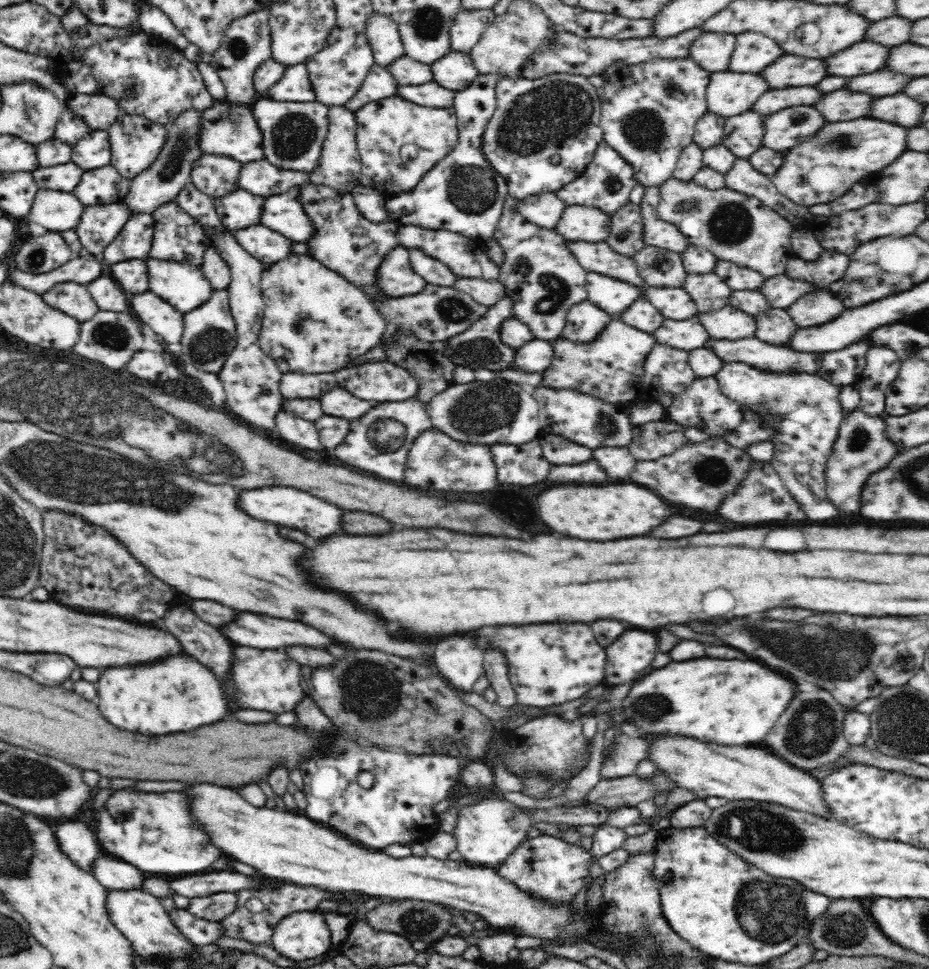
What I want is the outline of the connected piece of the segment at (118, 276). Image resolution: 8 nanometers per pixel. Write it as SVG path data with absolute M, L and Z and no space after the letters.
M144 259L114 263L110 266L110 272L126 293L135 295L149 290L148 267Z

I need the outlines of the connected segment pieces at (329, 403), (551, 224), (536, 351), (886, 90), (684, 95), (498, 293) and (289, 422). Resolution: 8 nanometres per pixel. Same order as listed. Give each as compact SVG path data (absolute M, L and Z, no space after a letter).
M342 388L330 390L328 394L324 394L320 398L320 402L322 402L326 414L348 418L348 420L354 420L354 418L364 416L372 406L377 405L376 402L362 400L350 394L350 392L346 392L346 390L342 390Z
M543 193L526 198L516 209L528 222L544 229L554 229L566 206L557 194Z
M532 339L516 349L514 362L510 368L522 372L543 372L552 364L554 349L551 341Z
M880 70L880 72L874 72L874 74L852 78L846 84L846 88L860 90L860 92L866 92L866 94L872 94L872 96L892 96L892 94L902 92L908 82L910 82L910 78L904 76L904 74Z
M690 57L657 58L624 65L602 86L603 140L633 167L643 187L659 187L673 178L680 153L693 141L696 123L706 114L710 74Z
M460 277L454 281L453 287L456 290L472 296L479 304L490 308L498 304L504 298L504 285L499 279L488 279L478 277Z
M282 408L276 414L276 426L278 426L282 438L288 442L294 442L294 444L308 448L308 450L320 450L322 448L318 442L318 432L310 420L302 420L302 418L298 418L298 416L294 416Z

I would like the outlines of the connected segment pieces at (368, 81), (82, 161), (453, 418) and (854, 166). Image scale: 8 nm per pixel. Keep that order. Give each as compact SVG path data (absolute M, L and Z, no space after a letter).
M374 64L370 72L366 74L364 82L360 84L360 88L356 90L356 94L346 102L345 106L353 111L360 110L368 102L378 102L383 98L396 96L398 86L399 84L388 69Z
M89 130L84 138L72 145L71 162L84 171L111 165L108 131Z
M501 377L488 382L476 379L466 384L454 383L444 392L436 394L430 402L425 403L425 409L434 427L460 442L480 443L490 446L496 444L520 445L532 442L543 434L539 423L539 404L531 395L531 390Z
M872 117L826 122L826 126L812 138L784 152L782 167L770 178L779 194L796 205L828 204L844 196L856 182L867 177L875 178L884 167L908 150L906 134L908 128Z

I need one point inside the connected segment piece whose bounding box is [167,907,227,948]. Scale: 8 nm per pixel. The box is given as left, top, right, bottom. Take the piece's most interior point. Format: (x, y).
(198, 931)

